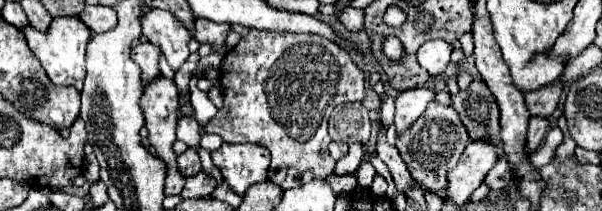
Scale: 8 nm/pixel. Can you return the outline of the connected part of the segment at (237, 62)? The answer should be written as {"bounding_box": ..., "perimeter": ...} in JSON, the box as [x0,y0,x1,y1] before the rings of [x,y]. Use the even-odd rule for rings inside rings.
{"bounding_box":[176,30,366,190],"perimeter":[[[250,30],[248,36],[238,42],[238,46],[226,52],[220,64],[220,88],[224,92],[224,106],[218,110],[218,114],[206,126],[200,126],[192,116],[180,118],[176,138],[186,142],[190,148],[198,148],[204,132],[220,134],[224,142],[262,144],[272,152],[268,180],[288,190],[310,180],[324,180],[334,172],[336,160],[328,154],[328,116],[334,106],[362,100],[366,96],[366,74],[338,44],[322,36]]]}

